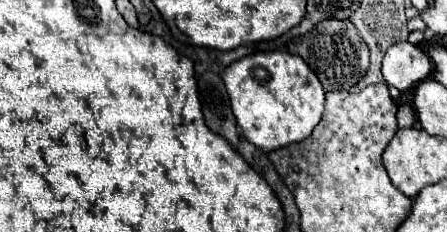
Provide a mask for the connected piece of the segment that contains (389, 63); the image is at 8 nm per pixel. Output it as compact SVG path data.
M409 41L395 43L391 49L387 49L387 53L383 57L383 77L385 77L385 83L397 87L399 91L415 87L415 83L423 81L429 75L429 71L431 71L431 59L427 57L427 53L419 45L411 45Z

